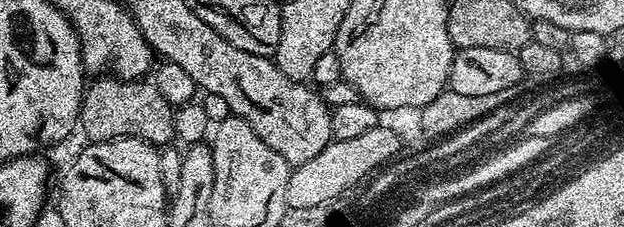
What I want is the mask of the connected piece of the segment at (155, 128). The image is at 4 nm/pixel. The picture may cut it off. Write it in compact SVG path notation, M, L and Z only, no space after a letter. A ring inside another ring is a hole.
M97 77L88 84L81 96L80 130L85 130L86 140L105 143L108 139L132 137L146 139L154 145L169 145L174 142L173 108L163 101L159 89L152 81L126 79L124 77Z

